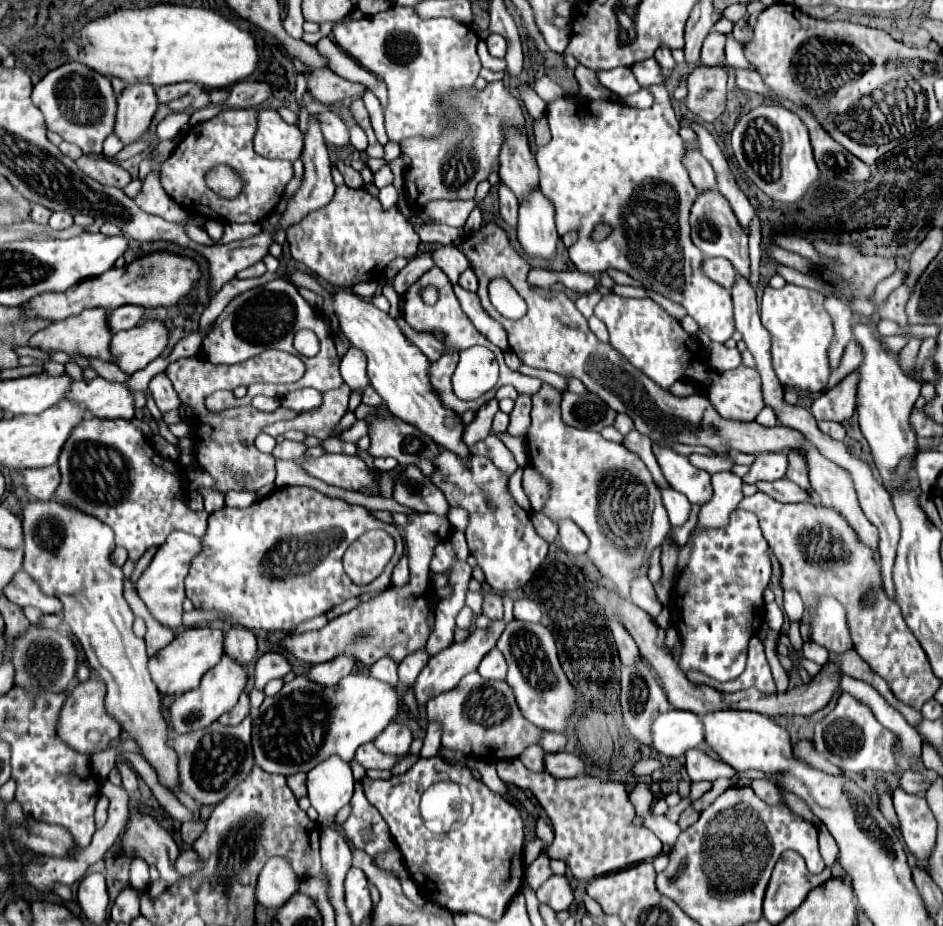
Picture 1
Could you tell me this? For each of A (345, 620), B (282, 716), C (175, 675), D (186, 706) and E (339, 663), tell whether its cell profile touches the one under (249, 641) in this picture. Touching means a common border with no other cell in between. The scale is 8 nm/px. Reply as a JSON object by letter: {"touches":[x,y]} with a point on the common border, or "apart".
{"A":"apart","B":"apart","C":{"touches":[224,641]},"D":{"touches":[234,661]},"E":"apart"}

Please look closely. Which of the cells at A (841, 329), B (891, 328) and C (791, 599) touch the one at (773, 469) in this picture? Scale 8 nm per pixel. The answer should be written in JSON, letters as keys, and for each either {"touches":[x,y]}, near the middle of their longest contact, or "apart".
{"A":"apart","B":"apart","C":"apart"}

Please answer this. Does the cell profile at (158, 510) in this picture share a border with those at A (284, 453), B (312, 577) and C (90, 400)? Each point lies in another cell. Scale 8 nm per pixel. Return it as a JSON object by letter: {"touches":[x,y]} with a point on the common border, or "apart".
{"A":"apart","B":{"touches":[206,525]},"C":{"touches":[110,416]}}

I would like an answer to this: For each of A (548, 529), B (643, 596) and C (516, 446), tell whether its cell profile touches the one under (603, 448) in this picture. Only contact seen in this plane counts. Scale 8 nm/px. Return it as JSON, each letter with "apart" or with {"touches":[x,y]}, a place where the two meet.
{"A":{"touches":[549,518]},"B":{"touches":[630,583]},"C":{"touches":[526,451]}}

